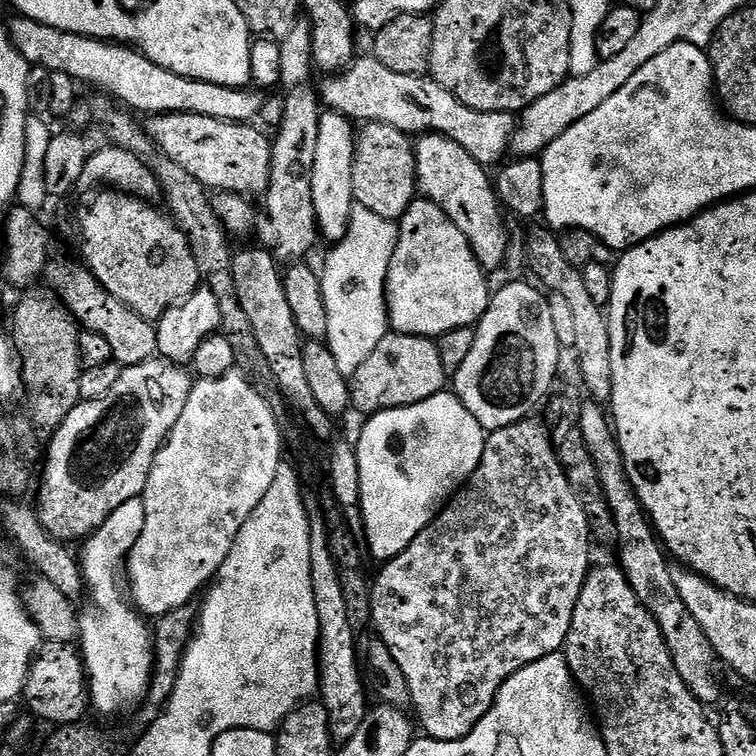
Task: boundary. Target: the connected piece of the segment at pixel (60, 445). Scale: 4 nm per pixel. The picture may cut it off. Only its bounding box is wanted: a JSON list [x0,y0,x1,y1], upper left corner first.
[38,358,194,542]

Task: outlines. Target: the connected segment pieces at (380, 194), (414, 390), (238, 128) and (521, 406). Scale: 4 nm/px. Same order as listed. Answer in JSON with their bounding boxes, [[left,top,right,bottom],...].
[[352,123,417,222],[350,331,446,417],[146,112,273,198],[454,284,562,434]]

